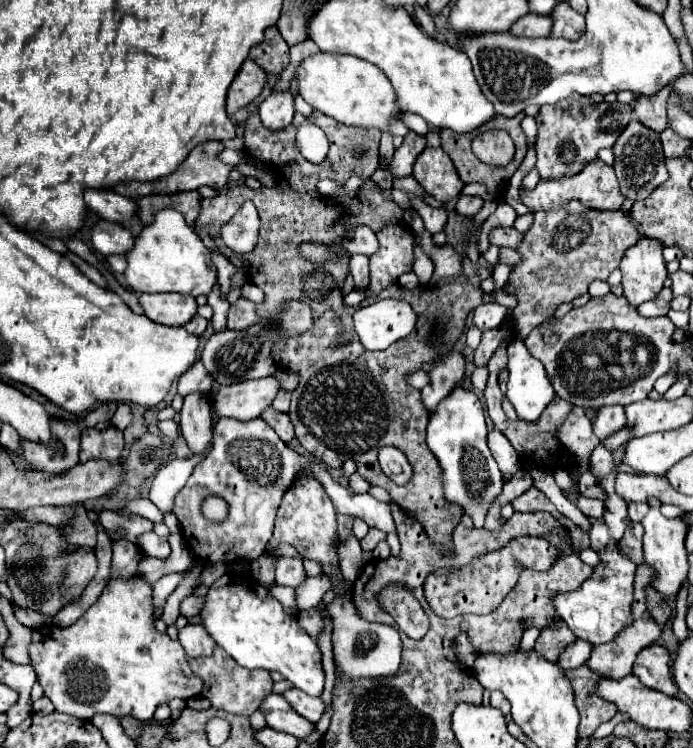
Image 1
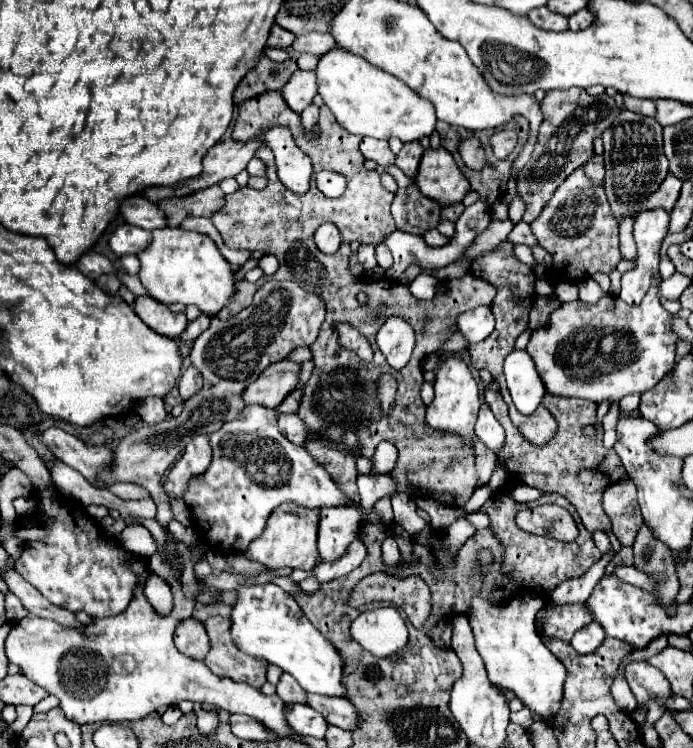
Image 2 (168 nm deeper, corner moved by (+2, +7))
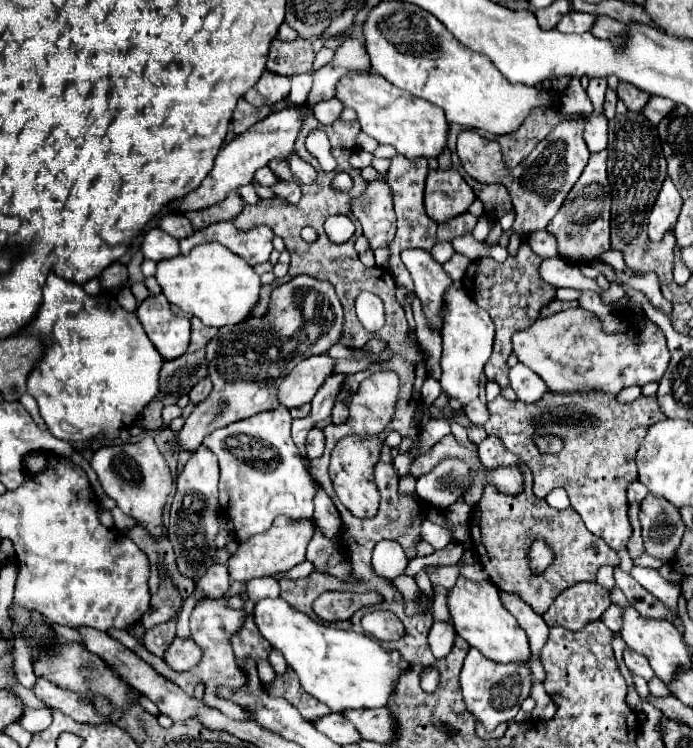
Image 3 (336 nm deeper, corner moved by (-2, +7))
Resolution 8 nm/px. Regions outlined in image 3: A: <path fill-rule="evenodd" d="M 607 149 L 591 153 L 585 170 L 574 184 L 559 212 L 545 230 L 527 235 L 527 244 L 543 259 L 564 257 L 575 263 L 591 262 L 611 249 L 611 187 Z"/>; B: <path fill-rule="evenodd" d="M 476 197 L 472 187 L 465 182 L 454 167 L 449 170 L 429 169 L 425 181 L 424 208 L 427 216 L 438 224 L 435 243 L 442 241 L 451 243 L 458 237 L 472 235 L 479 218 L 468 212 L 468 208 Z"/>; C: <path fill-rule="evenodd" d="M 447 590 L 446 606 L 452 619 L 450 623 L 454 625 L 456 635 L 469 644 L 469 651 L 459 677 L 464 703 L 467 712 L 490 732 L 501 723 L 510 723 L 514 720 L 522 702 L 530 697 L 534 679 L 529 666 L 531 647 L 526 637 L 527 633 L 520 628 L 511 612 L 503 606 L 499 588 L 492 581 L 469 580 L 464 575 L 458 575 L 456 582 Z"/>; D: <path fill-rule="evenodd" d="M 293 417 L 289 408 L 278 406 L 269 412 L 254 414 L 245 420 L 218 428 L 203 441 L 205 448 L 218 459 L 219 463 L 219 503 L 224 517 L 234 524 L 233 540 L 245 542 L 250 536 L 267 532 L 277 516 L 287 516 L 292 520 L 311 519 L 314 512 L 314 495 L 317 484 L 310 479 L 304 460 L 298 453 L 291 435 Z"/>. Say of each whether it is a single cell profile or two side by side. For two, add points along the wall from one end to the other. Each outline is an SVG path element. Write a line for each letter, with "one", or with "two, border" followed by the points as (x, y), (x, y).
A: two, border (545, 230), (549, 231), (554, 237), (560, 256)
B: two, border (467, 211), (452, 217), (438, 224)
C: two, border (469, 647), (472, 646), (496, 662), (528, 663)
D: one

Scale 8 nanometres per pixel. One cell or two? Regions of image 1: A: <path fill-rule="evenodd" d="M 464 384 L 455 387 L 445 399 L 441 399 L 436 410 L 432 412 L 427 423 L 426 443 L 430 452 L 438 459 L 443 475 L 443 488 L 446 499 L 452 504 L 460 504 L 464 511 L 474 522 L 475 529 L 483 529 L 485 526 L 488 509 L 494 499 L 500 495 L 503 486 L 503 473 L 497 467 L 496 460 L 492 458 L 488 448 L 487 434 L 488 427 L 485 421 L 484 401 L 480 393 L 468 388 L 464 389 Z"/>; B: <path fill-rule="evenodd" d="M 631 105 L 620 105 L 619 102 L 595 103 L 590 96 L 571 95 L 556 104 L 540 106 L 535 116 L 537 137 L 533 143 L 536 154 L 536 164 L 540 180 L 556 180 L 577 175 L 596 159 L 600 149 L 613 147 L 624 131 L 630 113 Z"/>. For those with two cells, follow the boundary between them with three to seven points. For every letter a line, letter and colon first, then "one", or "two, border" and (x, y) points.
A: one
B: one

